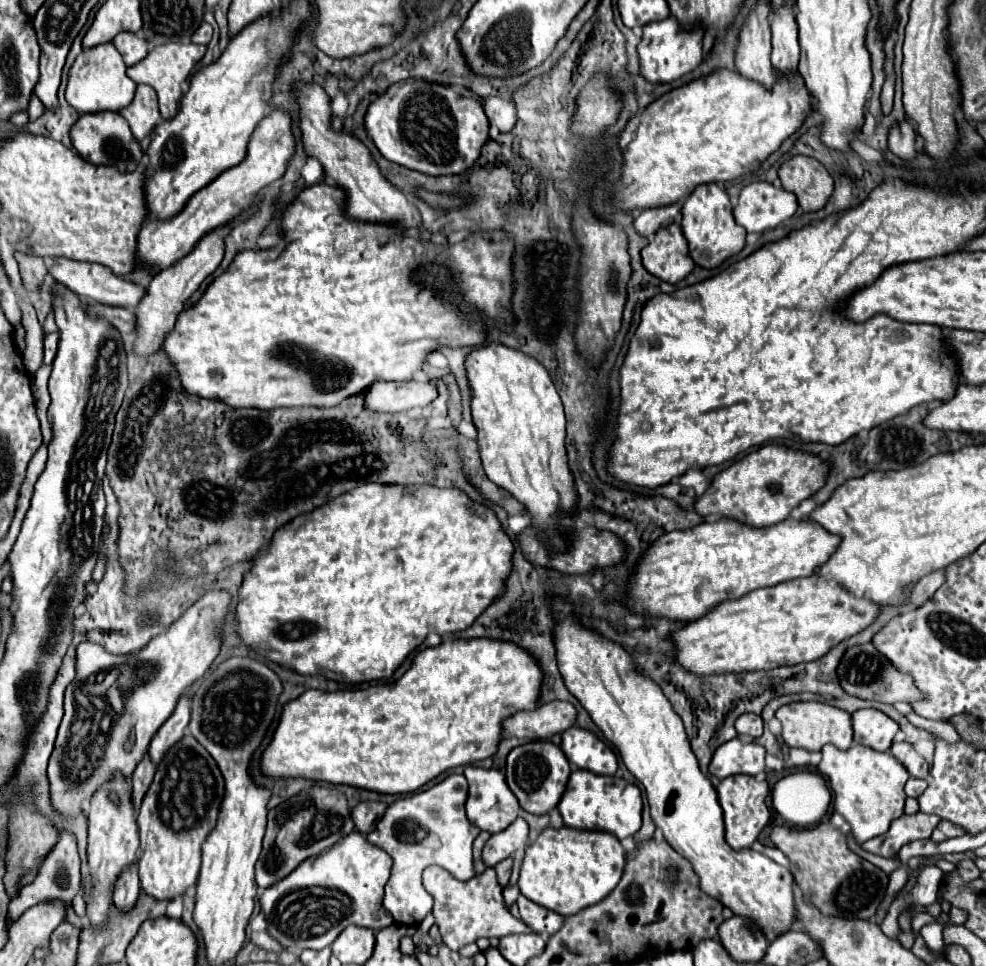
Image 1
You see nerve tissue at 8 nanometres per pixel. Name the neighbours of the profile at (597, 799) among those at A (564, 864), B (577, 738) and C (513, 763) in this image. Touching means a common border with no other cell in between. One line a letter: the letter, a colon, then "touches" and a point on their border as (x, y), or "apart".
A: touches (594, 830)
B: touches (593, 772)
C: touches (564, 788)

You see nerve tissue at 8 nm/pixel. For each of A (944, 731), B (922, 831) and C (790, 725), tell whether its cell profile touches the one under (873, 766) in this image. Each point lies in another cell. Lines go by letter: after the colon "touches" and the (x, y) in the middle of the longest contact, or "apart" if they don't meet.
A: apart
B: touches (884, 832)
C: touches (838, 747)

